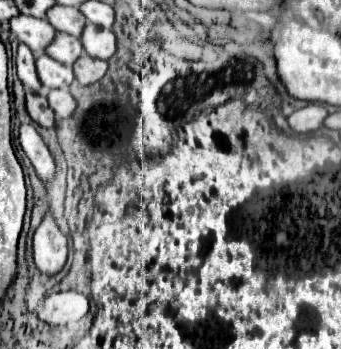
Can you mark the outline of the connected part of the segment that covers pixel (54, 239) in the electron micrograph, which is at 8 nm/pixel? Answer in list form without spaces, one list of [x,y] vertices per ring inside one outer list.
[[[51,210],[45,212],[39,228],[33,234],[33,260],[43,274],[55,274],[67,260],[67,238],[55,222]]]

